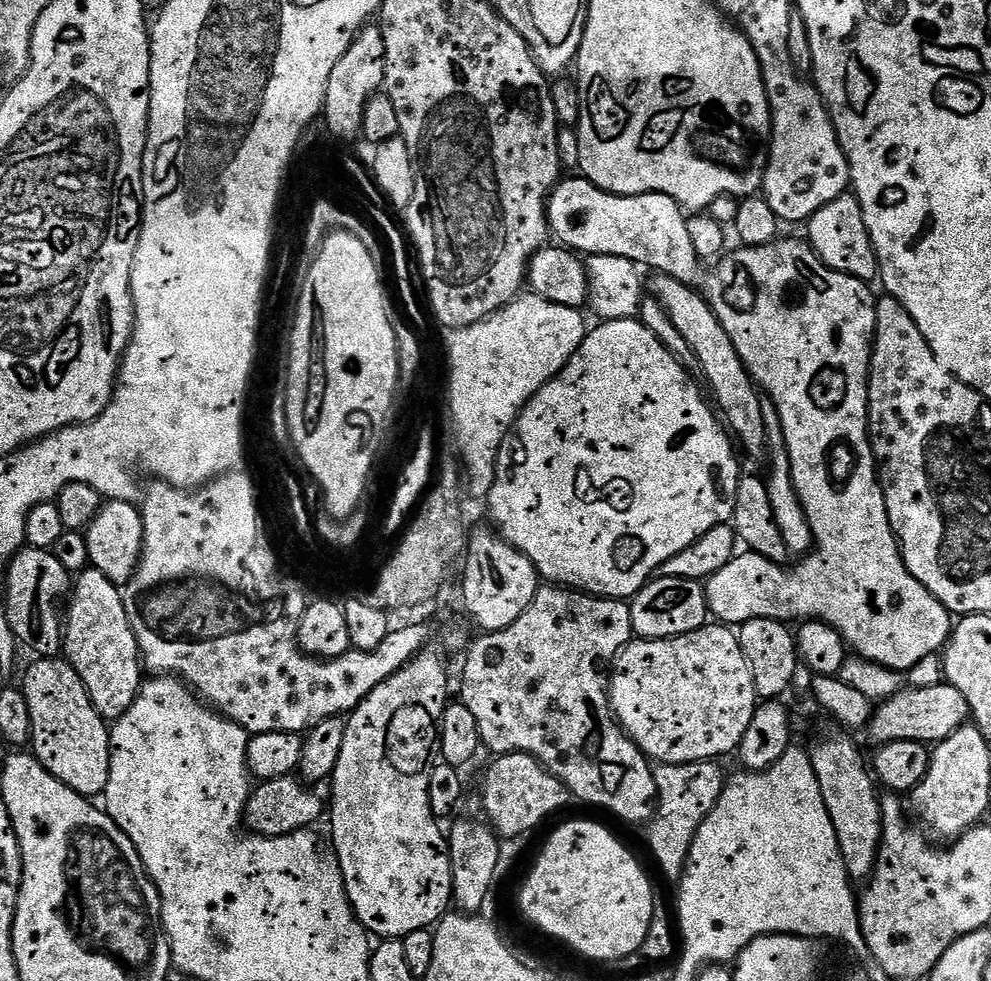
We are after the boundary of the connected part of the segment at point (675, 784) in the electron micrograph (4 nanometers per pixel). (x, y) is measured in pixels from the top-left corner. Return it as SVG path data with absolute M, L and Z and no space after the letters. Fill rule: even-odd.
M699 760L693 764L660 764L655 769L656 774L656 814L647 825L648 848L656 859L656 864L672 879L672 882L679 881L684 874L684 867L690 854L690 846L694 842L694 834L706 822L710 810L718 802L726 783L726 772L719 768L716 760Z

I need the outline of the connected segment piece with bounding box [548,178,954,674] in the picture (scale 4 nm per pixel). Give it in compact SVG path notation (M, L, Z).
M586 178L579 179L561 179L553 190L552 197L548 199L548 222L551 235L555 239L557 236L560 239L557 241L563 247L577 254L583 254L585 257L618 255L632 260L637 266L645 264L648 268L657 268L655 270L657 273L672 276L678 282L691 284L699 289L704 299L708 301L708 305L714 310L718 322L722 322L726 334L730 334L742 362L748 367L749 374L766 393L767 399L774 402L774 406L778 410L778 418L790 454L794 486L812 527L814 547L811 549L810 554L801 559L805 560L797 568L775 564L774 561L768 561L767 558L759 556L756 552L741 551L733 560L726 562L726 566L722 566L722 570L718 570L718 574L714 574L704 584L709 613L725 626L739 626L750 622L754 618L770 618L771 620L783 620L785 622L793 622L792 620L796 619L796 621L820 620L824 624L829 624L832 628L837 628L840 631L841 638L844 639L845 645L851 651L853 648L856 651L853 653L859 659L878 664L882 668L890 668L892 671L901 674L914 666L918 666L918 662L925 660L927 656L936 656L948 643L949 636L952 635L954 616L953 613L942 606L942 602L938 602L938 598L934 598L934 594L930 594L930 590L926 590L926 586L922 586L922 582L918 582L918 578L914 578L914 574L910 574L910 570L904 564L904 557L900 555L900 545L896 535L892 532L892 523L886 510L882 480L878 475L876 457L872 454L872 441L868 438L868 370L872 367L872 346L876 335L877 302L877 297L872 296L871 290L868 289L871 287L865 281L854 278L850 274L842 274L841 272L835 272L833 268L827 268L820 261L811 244L803 239L800 239L800 241L777 238L767 244L740 246L737 247L738 250L733 256L731 254L725 255L716 266L705 270L703 267L698 266L694 246L691 244L686 212L685 209L681 208L677 200L661 192L651 192L641 196L615 196L612 192L603 192L597 184L590 183Z

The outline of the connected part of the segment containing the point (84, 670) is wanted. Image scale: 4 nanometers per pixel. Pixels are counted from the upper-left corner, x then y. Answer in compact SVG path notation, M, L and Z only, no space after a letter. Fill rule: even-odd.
M89 567L75 577L74 591L71 593L70 603L66 608L62 656L78 674L78 678L82 678L82 682L90 694L90 702L94 702L100 717L105 722L122 719L140 692L142 657L138 638L134 634L134 630L130 626L130 618L126 614L121 589L97 568Z

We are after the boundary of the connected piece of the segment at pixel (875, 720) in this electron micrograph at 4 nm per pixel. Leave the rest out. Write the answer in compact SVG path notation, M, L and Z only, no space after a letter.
M937 682L925 688L905 687L905 692L896 692L885 704L875 705L870 721L870 733L877 745L889 744L895 740L918 740L939 742L951 732L969 723L970 717L966 698L946 682Z

